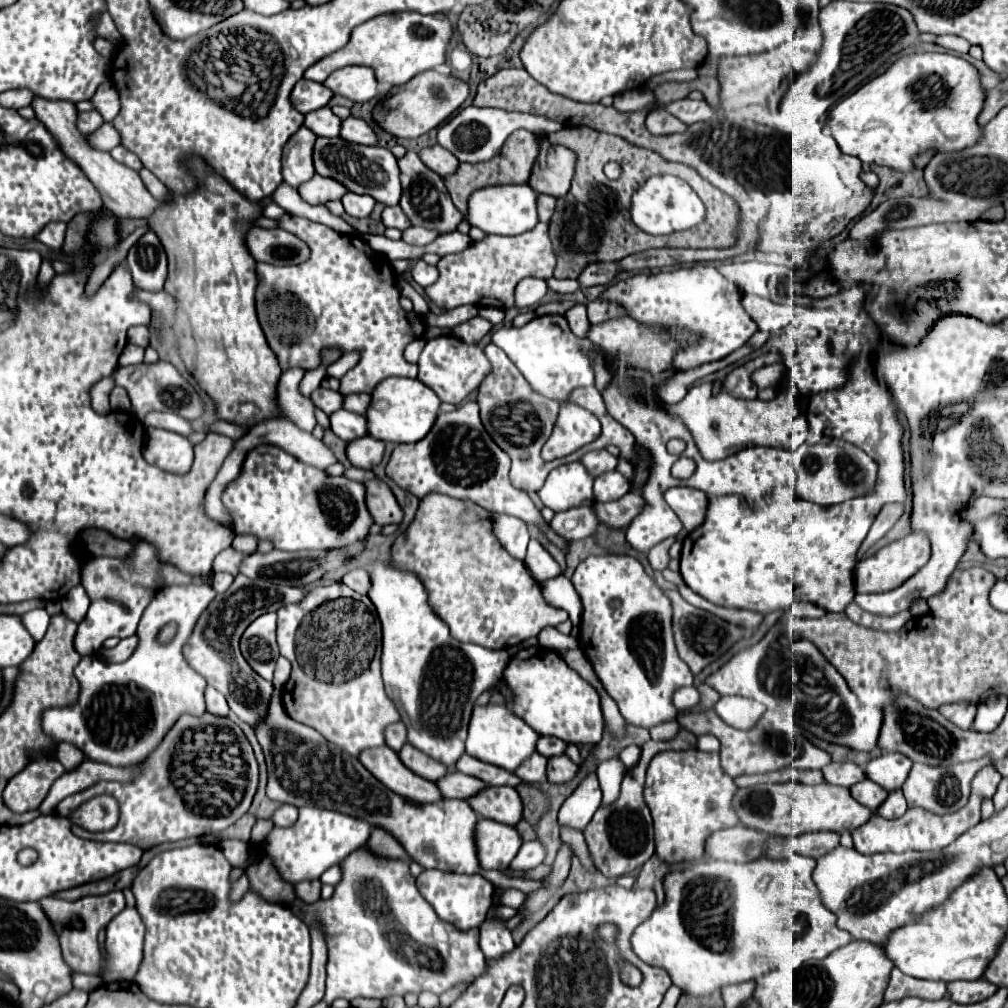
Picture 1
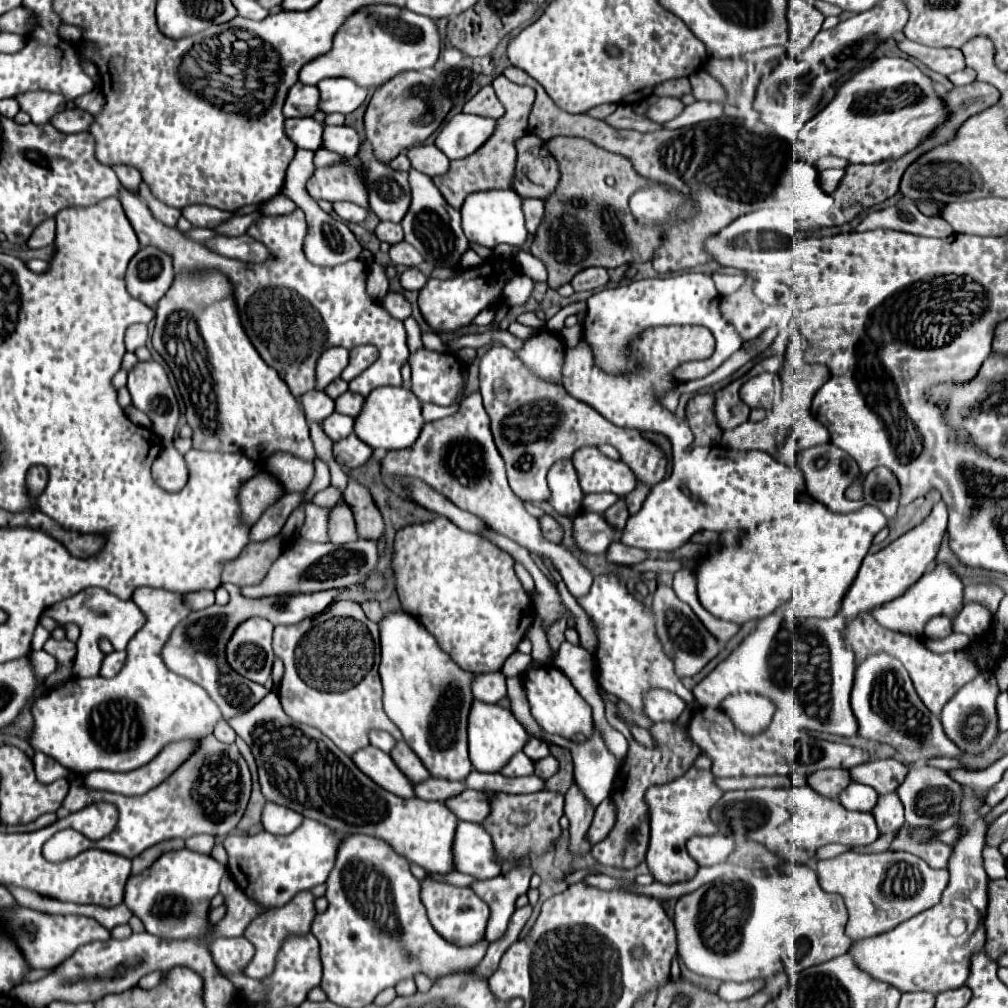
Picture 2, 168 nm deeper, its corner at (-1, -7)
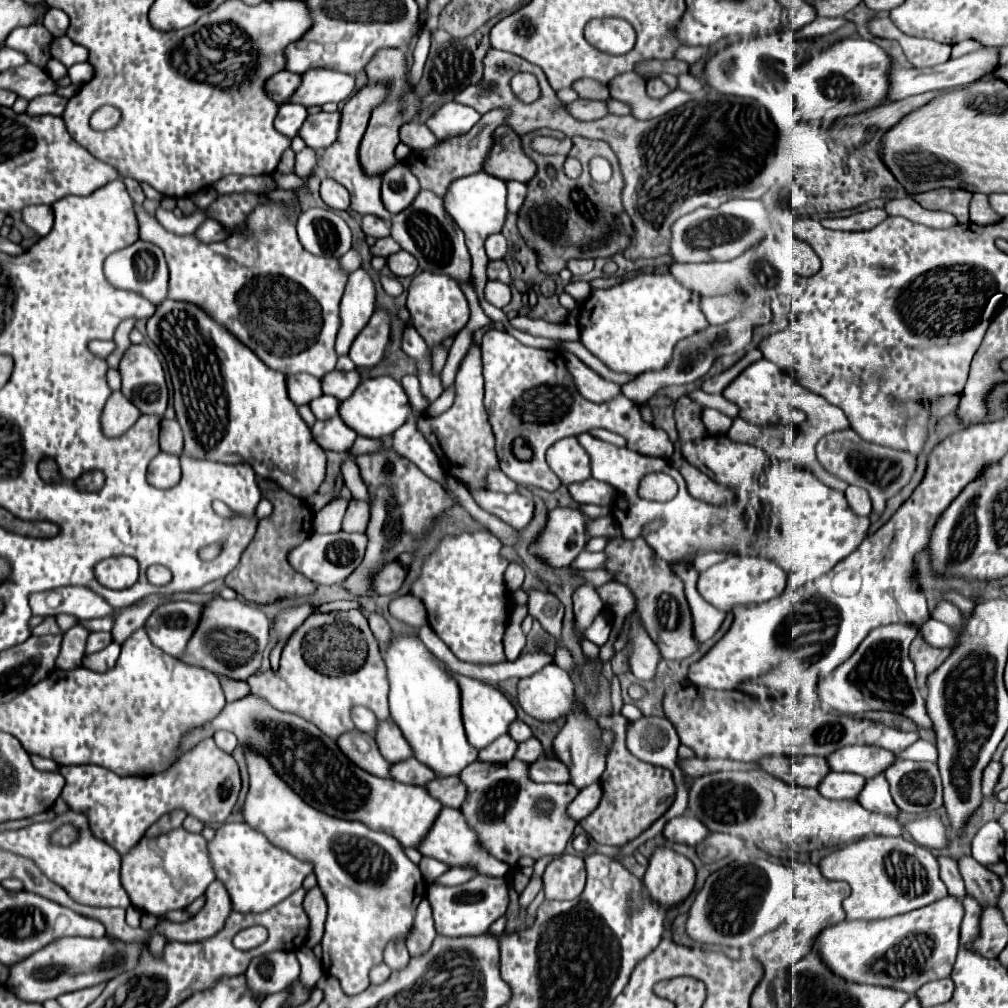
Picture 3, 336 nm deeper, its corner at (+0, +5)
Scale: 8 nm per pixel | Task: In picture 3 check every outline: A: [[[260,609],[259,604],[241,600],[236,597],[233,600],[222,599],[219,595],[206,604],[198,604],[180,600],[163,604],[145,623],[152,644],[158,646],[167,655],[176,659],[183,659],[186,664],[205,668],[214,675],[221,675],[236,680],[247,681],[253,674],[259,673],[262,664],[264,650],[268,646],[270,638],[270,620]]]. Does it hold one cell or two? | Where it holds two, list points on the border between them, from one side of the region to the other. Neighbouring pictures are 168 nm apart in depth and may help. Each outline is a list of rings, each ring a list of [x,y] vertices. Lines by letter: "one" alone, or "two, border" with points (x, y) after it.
A: two, border (205, 604), (199, 623), (195, 627), (186, 646), (183, 658)

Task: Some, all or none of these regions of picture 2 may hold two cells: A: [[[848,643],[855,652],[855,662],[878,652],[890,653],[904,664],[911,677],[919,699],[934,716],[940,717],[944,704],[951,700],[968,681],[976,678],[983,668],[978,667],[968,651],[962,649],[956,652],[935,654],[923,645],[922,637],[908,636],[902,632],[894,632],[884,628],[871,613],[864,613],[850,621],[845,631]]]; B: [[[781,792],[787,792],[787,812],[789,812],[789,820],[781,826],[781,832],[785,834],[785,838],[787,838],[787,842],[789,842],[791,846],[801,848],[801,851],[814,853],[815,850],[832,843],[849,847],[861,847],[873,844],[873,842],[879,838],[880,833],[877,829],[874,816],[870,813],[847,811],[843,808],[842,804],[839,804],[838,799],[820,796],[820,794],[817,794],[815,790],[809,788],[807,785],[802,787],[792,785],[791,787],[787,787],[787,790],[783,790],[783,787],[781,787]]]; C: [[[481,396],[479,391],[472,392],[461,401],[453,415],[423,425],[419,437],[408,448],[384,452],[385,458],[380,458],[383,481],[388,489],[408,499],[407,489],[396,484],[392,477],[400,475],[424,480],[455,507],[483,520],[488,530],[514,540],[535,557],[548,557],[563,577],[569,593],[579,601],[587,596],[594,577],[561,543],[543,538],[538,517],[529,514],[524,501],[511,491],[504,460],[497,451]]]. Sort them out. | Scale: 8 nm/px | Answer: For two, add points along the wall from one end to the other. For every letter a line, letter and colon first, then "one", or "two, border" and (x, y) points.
A: one
B: one
C: one

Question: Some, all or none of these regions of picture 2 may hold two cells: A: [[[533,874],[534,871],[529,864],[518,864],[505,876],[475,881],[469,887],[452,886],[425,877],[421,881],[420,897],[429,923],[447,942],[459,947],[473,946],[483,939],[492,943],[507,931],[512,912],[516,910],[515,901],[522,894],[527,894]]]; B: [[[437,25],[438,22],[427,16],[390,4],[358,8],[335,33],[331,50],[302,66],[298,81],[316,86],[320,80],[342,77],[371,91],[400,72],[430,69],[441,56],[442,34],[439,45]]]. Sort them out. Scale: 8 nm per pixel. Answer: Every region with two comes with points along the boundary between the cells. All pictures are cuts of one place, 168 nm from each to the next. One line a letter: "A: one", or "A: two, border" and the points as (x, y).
A: two, border (467, 887), (470, 887), (488, 905), (489, 919), (485, 929), (485, 938)
B: one

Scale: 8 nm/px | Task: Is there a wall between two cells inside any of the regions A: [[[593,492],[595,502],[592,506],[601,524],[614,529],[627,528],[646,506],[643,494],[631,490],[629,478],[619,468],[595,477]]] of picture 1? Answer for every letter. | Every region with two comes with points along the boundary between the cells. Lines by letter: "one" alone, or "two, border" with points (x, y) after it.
A: two, border (631, 491), (626, 492), (615, 500), (595, 502)

